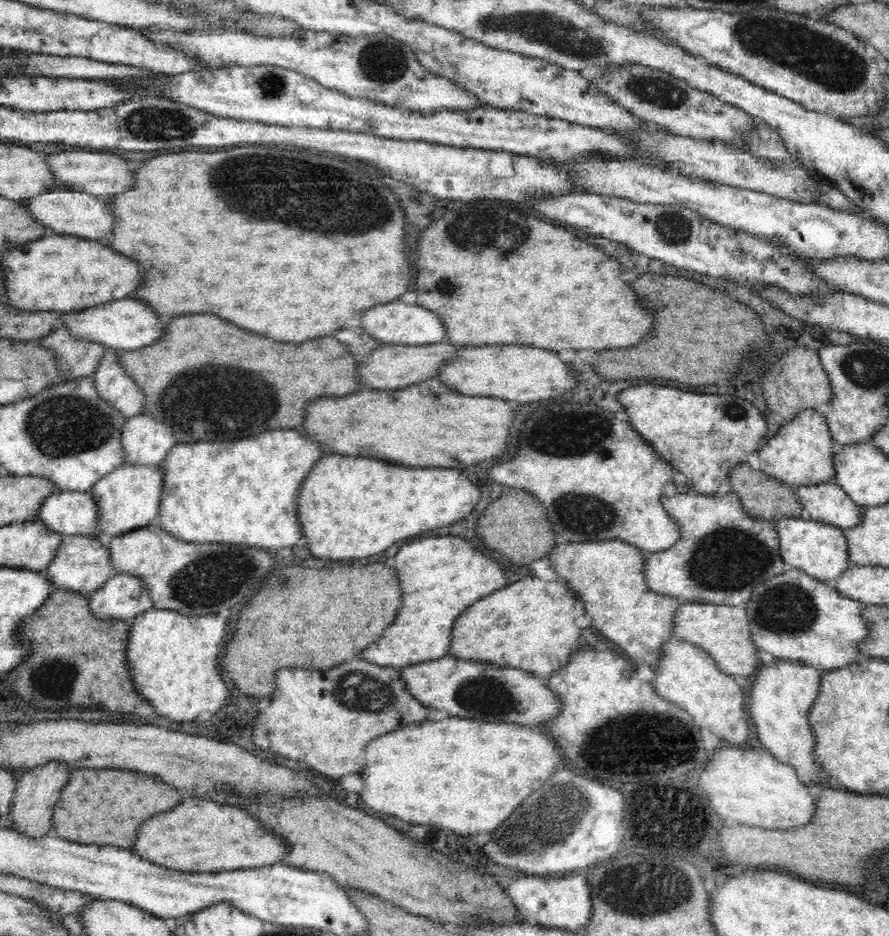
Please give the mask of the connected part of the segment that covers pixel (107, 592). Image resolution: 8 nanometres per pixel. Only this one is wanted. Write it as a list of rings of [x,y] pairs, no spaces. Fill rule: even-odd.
[[[124,571],[112,574],[108,582],[88,598],[94,616],[122,619],[129,623],[134,622],[136,616],[155,608],[152,595],[140,577]]]

